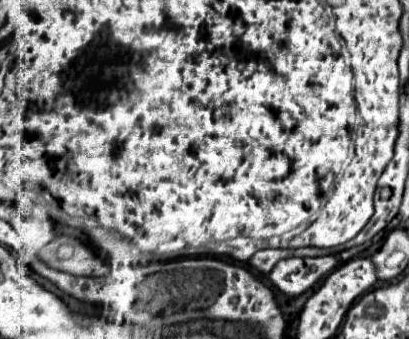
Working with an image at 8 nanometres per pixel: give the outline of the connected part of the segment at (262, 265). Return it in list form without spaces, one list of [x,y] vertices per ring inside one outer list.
[[[301,248],[301,250],[259,250],[255,252],[255,256],[249,260],[249,264],[261,272],[261,274],[269,274],[273,270],[273,266],[281,260],[281,258],[289,258],[289,256],[321,256],[319,248]]]

